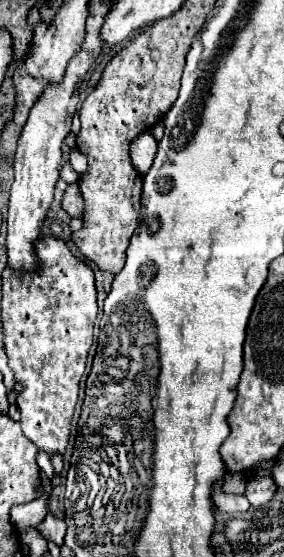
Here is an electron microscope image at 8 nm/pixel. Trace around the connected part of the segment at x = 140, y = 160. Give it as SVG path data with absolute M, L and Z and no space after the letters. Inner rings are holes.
M144 132L136 136L136 140L132 140L130 156L132 156L134 168L144 176L156 156L156 138L152 136L152 132Z

